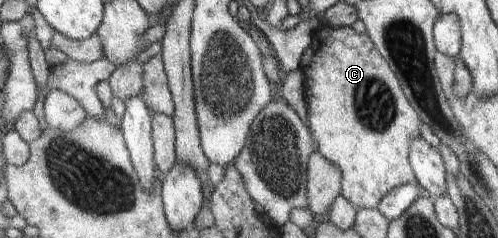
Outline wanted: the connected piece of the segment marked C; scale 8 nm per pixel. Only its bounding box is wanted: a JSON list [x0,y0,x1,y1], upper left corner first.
[299,18,423,210]

